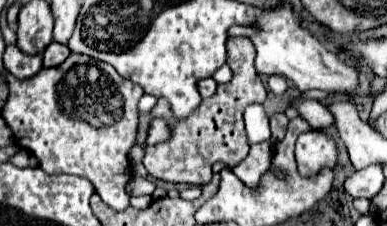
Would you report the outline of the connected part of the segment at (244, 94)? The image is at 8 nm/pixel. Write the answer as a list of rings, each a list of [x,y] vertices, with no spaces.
[[[233,37],[227,41],[227,65],[233,69],[233,81],[227,85],[217,85],[217,93],[211,99],[203,99],[197,111],[185,121],[173,121],[171,109],[165,99],[159,99],[149,115],[139,117],[137,143],[145,143],[151,119],[159,117],[169,123],[171,139],[145,147],[143,165],[151,177],[171,181],[171,183],[191,183],[203,187],[213,177],[213,165],[224,163],[233,168],[239,165],[249,153],[249,139],[245,139],[243,109],[249,103],[263,103],[267,91],[255,71],[255,51],[247,37]]]

